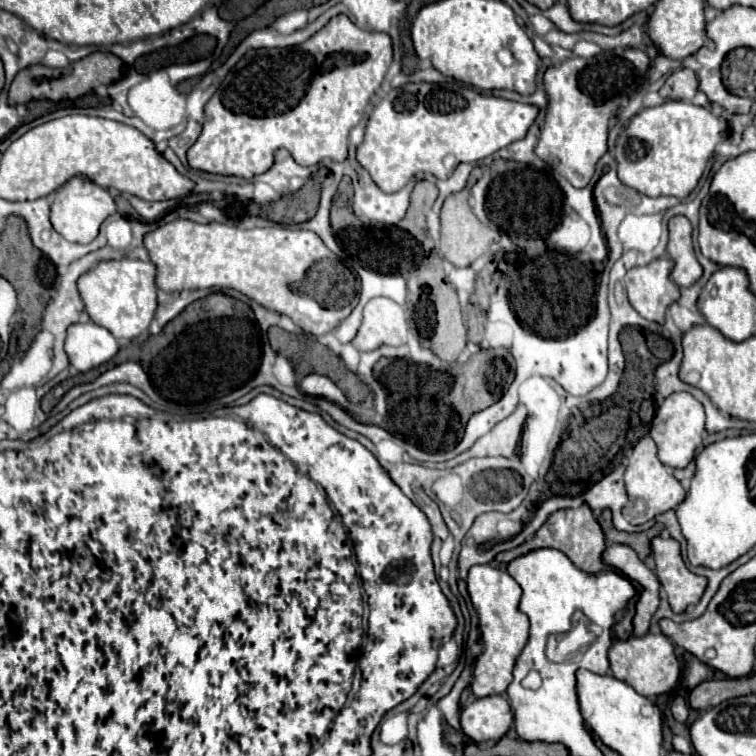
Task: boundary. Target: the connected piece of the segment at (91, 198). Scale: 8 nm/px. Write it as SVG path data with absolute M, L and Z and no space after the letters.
M81 176L71 178L57 192L57 198L55 198L53 206L51 206L51 222L53 222L53 228L65 240L77 242L77 244L89 244L97 236L101 222L105 218L109 218L111 214L115 214L115 200L113 200L113 196L105 188L101 188L101 186L85 180Z

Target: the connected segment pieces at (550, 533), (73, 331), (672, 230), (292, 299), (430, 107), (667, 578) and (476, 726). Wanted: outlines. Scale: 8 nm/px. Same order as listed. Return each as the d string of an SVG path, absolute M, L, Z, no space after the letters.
M583 504L579 508L565 508L565 510L553 512L527 546L531 546L531 550L557 548L557 550L565 552L577 568L581 568L585 572L601 572L601 570L609 568L601 558L601 554L605 550L605 534L601 530L599 522L593 518L591 508L587 504Z
M77 322L71 324L67 330L65 352L69 356L69 362L79 372L87 372L109 362L117 354L117 350L118 338L113 338L113 334L107 328L97 326L95 322Z
M673 216L669 220L667 252L675 262L671 270L671 278L677 286L691 286L701 278L703 270L695 258L693 242L691 242L691 224L685 216Z
M173 220L145 236L145 248L157 266L157 288L165 292L197 290L197 288L233 288L261 306L289 316L303 330L321 336L337 328L349 314L343 310L327 310L315 298L301 294L295 286L305 278L309 268L323 258L335 254L323 240L309 230L293 228L253 228L241 230L225 224L197 224L191 220Z
M409 82L393 88L373 108L365 140L357 148L357 160L383 192L397 192L417 170L429 172L435 178L449 178L461 162L483 160L523 140L537 114L539 108L533 104L481 94L461 82L453 86Z
M653 538L651 542L655 556L655 572L669 596L669 604L673 612L681 614L687 606L697 604L705 592L707 578L697 576L687 570L679 542L673 538Z
M505 696L475 698L461 710L461 728L475 742L499 740L507 734L513 722L511 706Z

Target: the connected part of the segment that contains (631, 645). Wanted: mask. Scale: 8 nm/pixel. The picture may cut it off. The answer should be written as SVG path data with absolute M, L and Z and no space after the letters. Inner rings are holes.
M645 634L641 638L631 636L629 640L617 640L609 648L609 662L611 662L613 676L633 686L641 696L655 698L679 686L681 662L677 660L673 652L673 644L665 634Z

